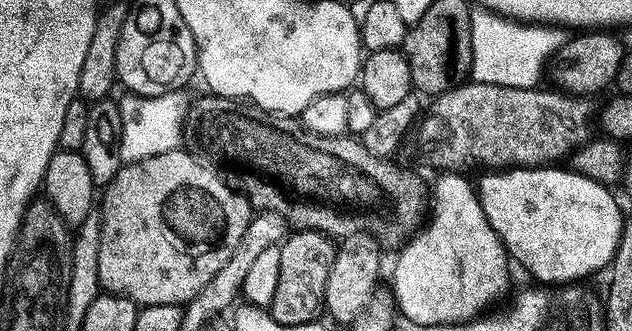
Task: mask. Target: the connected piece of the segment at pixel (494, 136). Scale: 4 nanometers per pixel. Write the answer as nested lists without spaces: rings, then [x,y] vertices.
[[[474,81],[464,82],[458,87],[454,87],[451,91],[446,91],[443,95],[434,96],[433,102],[426,108],[425,114],[422,116],[421,122],[418,124],[419,131],[419,147],[423,150],[423,155],[427,159],[431,159],[431,163],[443,173],[459,173],[463,167],[487,167],[483,169],[543,169],[548,165],[559,165],[563,158],[574,156],[575,152],[581,147],[586,147],[592,142],[591,123],[593,127],[593,111],[591,115],[591,107],[586,98],[568,95],[559,89],[550,89],[551,91],[543,91],[544,89],[513,89],[512,87],[502,87],[501,85],[485,85],[484,83],[476,83]]]

